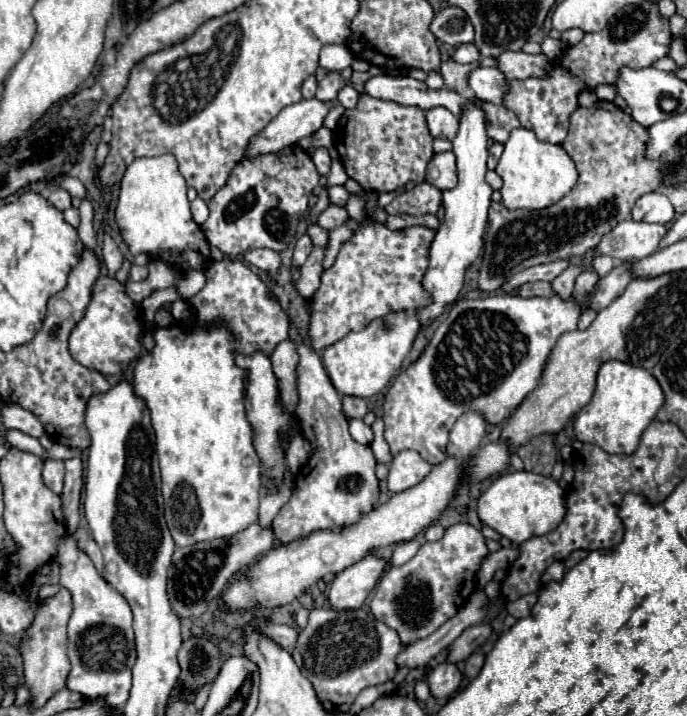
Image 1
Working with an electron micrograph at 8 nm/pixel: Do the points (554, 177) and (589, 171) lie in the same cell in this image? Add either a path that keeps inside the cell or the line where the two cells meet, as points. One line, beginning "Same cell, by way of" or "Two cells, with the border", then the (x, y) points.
Two cells, with the border (501, 203), (511, 211), (536, 211), (559, 204), (560, 200), (568, 196), (578, 183), (579, 174), (574, 161), (566, 154), (561, 145)

